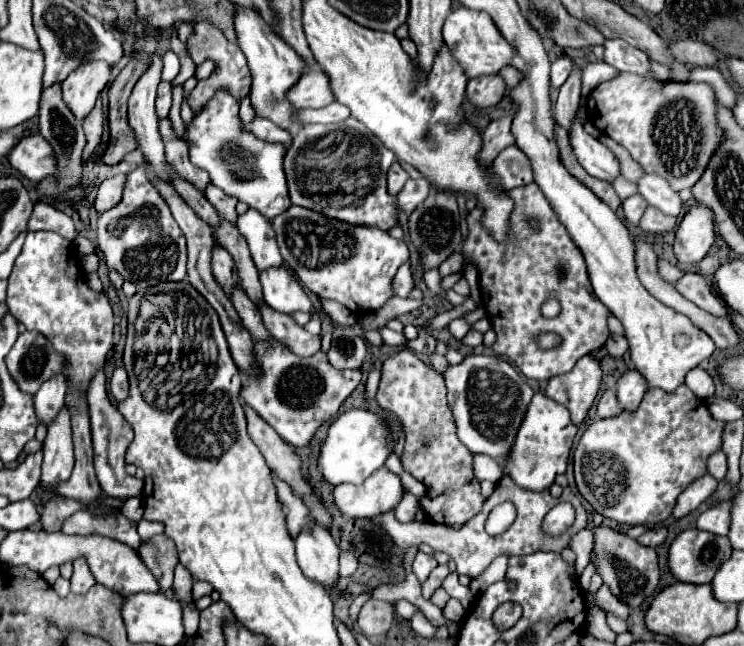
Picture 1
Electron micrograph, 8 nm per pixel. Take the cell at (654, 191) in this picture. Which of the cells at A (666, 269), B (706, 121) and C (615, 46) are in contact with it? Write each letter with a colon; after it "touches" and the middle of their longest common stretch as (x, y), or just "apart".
A: apart
B: touches (664, 179)
C: apart

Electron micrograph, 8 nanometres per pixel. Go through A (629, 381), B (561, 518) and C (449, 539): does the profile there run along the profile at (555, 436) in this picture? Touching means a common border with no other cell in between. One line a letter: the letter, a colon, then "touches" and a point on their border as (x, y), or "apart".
A: apart
B: apart
C: touches (521, 487)

